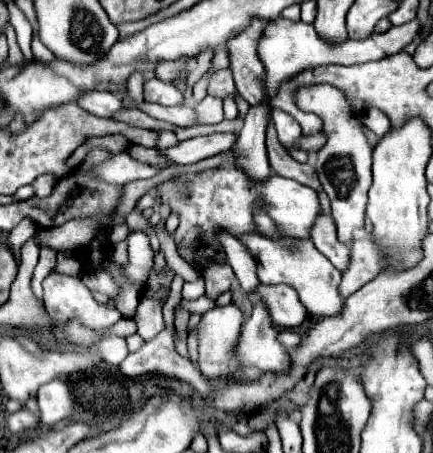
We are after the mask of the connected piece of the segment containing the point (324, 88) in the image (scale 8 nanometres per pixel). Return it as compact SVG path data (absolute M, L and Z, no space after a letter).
M313 85L301 87L295 95L299 109L311 111L321 115L323 119L323 133L327 135L325 147L317 153L317 175L331 199L331 211L337 225L337 235L341 243L353 241L353 231L363 229L365 221L365 205L367 205L367 191L371 187L371 149L367 137L361 131L361 123L353 117L351 105L345 95L331 87L331 85Z

